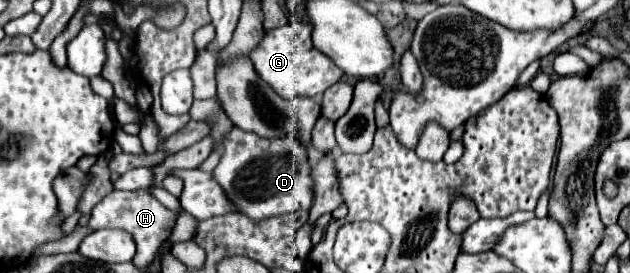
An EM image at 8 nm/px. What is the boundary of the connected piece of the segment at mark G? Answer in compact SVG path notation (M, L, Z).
M293 22L287 26L275 28L267 32L259 48L255 48L255 52L249 54L257 74L267 84L271 84L275 92L279 92L285 98L297 98L297 96L313 98L317 94L323 94L327 88L331 88L343 78L341 68L337 68L337 64L329 56L325 56L313 46L311 32L313 28L307 22Z

